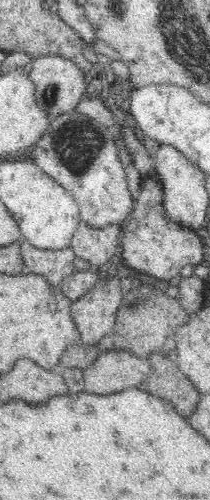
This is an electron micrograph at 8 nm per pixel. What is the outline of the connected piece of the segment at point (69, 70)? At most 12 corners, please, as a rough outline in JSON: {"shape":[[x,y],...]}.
{"shape":[[33,59],[29,80],[49,120],[77,110],[91,80],[72,60]]}

